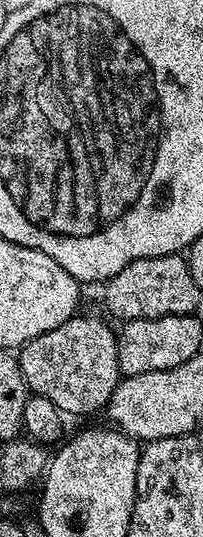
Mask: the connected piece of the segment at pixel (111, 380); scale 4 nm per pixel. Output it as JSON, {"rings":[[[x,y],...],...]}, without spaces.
{"rings":[[[74,314],[63,326],[47,330],[20,349],[23,378],[30,393],[51,398],[62,414],[89,416],[108,405],[117,383],[123,379],[119,366],[117,332],[97,316]]]}

